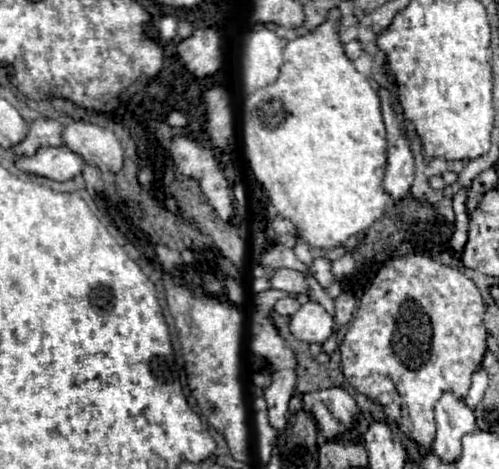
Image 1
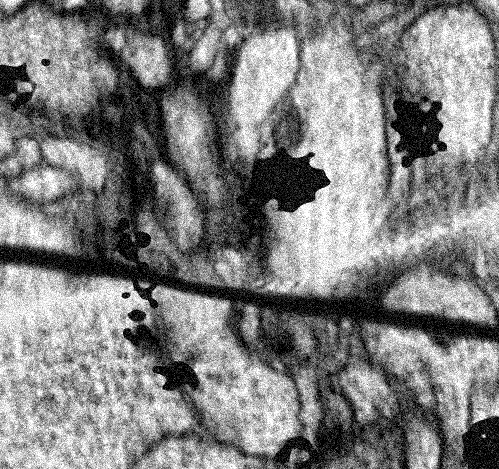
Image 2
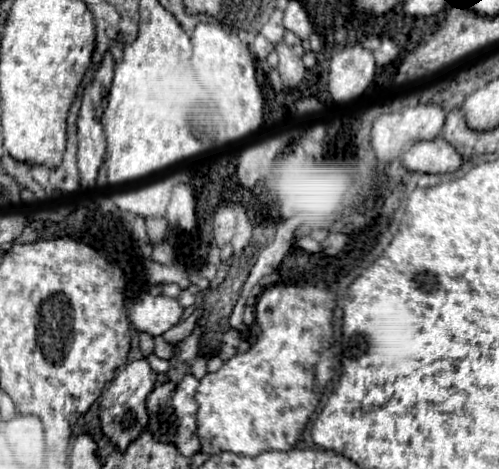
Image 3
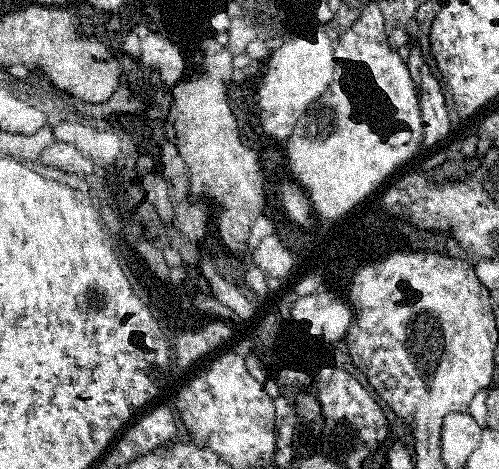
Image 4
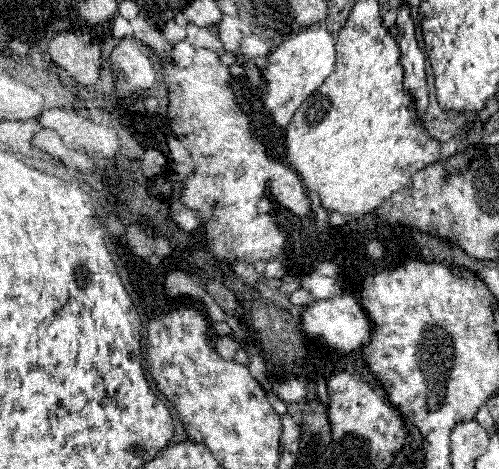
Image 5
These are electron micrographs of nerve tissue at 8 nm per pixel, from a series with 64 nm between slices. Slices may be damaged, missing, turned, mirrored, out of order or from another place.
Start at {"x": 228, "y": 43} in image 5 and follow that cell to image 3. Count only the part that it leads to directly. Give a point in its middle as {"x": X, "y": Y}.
{"x": 274, "y": 28}

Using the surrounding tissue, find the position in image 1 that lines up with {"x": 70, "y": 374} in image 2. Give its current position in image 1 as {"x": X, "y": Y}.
{"x": 75, "y": 402}

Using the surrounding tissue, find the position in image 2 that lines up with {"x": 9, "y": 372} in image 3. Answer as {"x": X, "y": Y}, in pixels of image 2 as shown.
{"x": 495, "y": 358}

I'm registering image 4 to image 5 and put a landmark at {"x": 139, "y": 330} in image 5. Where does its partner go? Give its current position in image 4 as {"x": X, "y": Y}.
{"x": 168, "y": 354}

